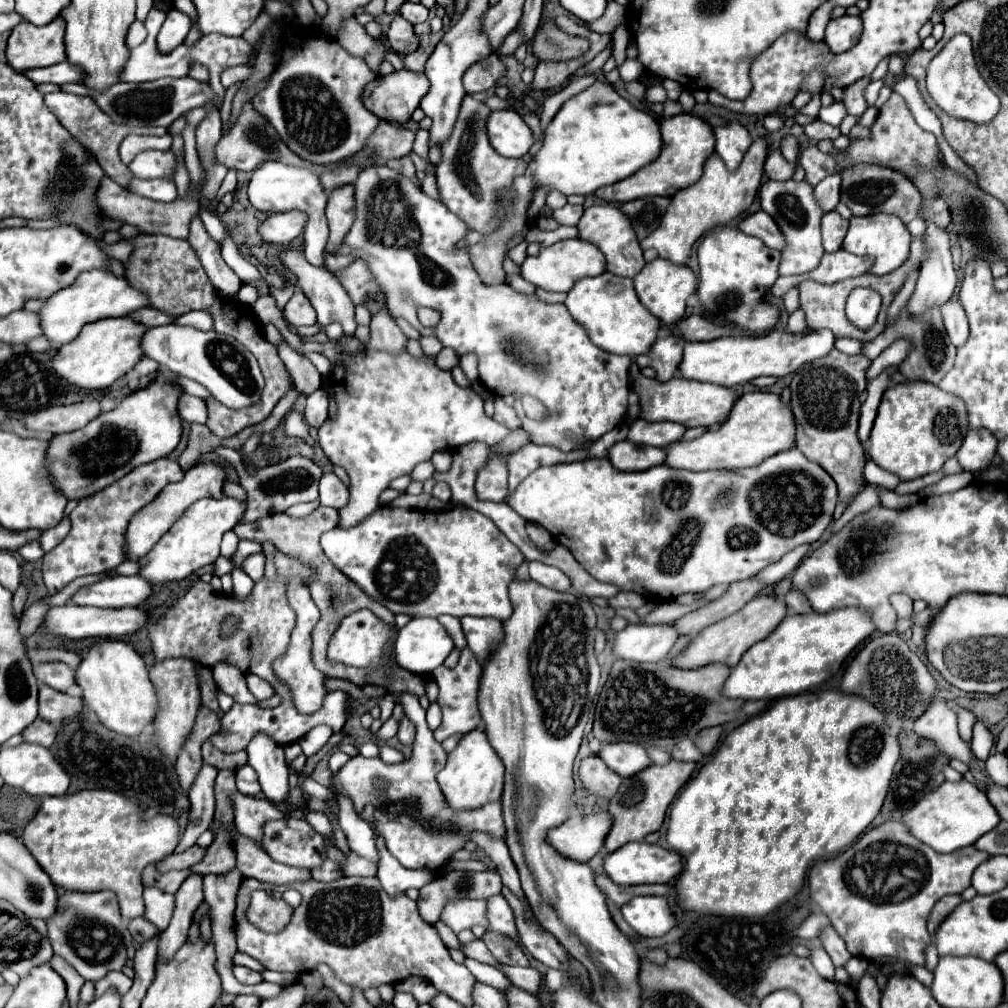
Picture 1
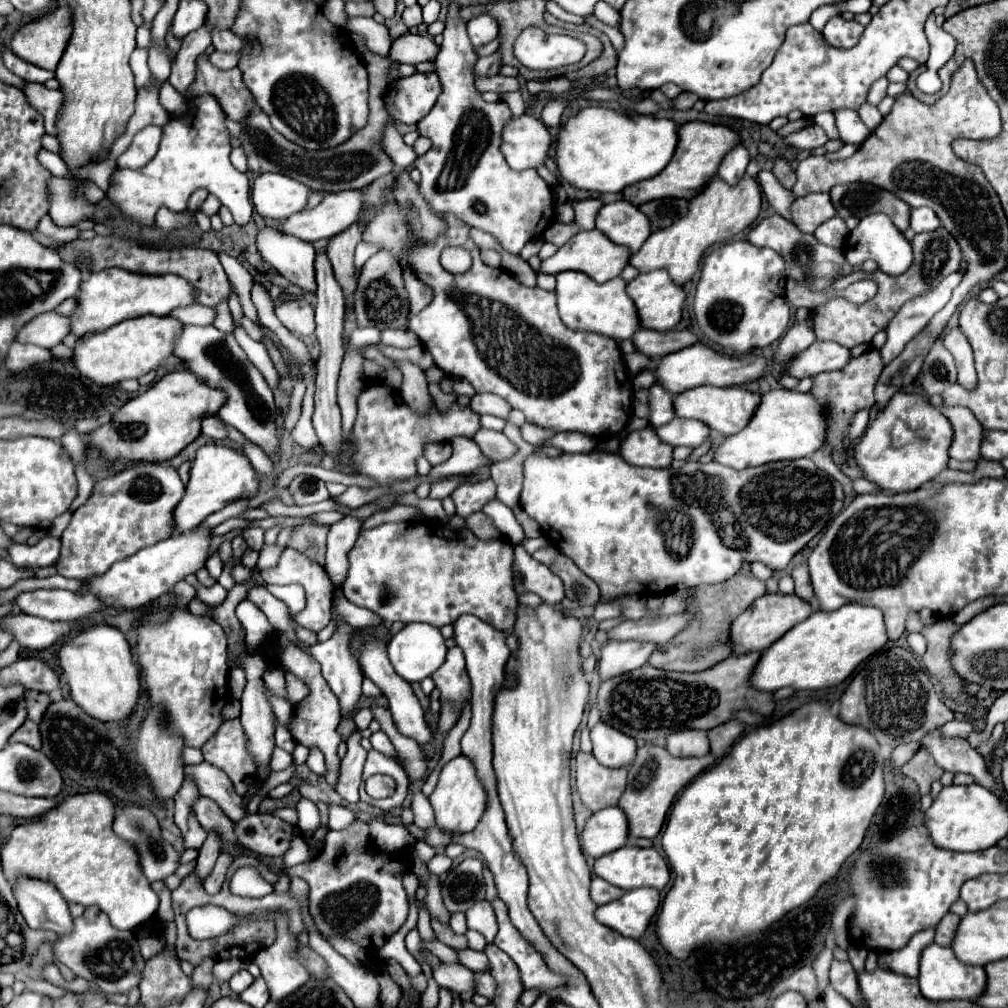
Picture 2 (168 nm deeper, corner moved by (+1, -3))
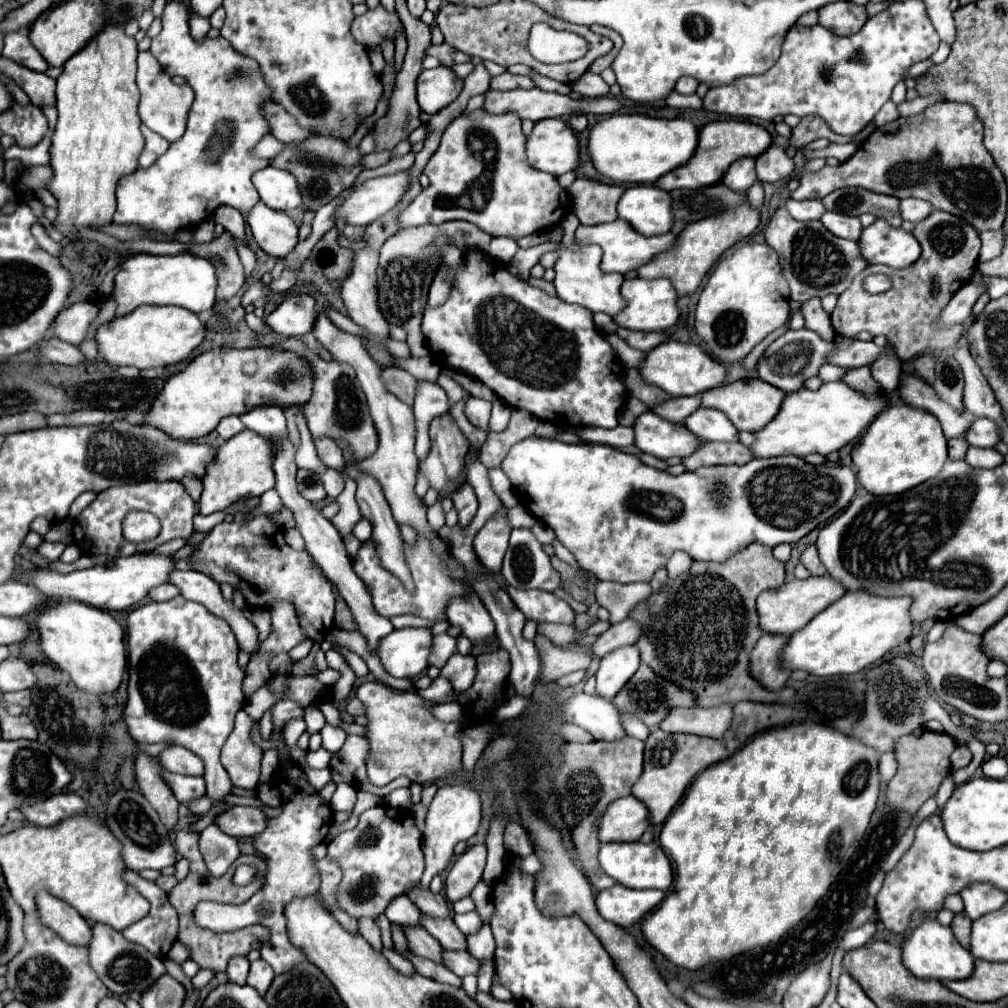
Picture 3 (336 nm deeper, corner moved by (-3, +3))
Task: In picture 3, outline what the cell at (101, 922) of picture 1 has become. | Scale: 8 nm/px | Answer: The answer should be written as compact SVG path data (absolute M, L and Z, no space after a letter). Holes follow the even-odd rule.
M96 924L92 928L92 942L90 942L90 966L94 968L94 972L98 974L98 978L106 984L108 990L112 990L114 994L142 994L146 992L150 986L156 984L156 980L160 976L166 974L166 966L164 962L150 954L146 948L138 946L138 944L130 944L126 942L126 938L122 938L122 934L106 924Z

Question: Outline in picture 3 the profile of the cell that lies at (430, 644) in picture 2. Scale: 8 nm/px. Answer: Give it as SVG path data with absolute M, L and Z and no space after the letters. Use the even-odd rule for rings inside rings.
M402 628L402 630L392 630L388 636L380 638L378 642L378 658L384 666L384 670L394 676L394 678L414 678L422 674L428 668L428 654L430 654L430 638L432 632L426 628Z

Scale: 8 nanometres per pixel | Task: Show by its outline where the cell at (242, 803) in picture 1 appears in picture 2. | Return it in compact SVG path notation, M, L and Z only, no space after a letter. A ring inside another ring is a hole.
M202 762L196 766L184 766L184 772L194 776L202 796L214 800L230 820L238 822L248 814L244 798L234 790L230 778L220 768Z

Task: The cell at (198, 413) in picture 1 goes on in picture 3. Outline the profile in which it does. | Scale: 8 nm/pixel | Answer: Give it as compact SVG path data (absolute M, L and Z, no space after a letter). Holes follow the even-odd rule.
M230 416L230 418L224 418L220 424L218 424L218 428L216 428L216 432L224 438L224 440L228 440L230 436L236 436L238 432L242 432L244 430L244 424L240 422L240 418L238 416Z

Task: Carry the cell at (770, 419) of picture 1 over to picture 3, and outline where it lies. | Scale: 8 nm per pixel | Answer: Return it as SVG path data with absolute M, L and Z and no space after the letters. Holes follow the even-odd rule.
M826 382L816 392L802 388L786 394L778 416L766 428L762 428L762 432L756 432L756 444L752 446L752 452L758 458L786 454L806 456L812 452L828 456L856 440L888 404L890 400L886 394L866 396L850 388L846 382Z

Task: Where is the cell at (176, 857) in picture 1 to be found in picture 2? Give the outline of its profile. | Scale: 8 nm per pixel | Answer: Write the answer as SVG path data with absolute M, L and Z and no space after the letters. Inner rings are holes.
M126 806L126 808L122 808L116 814L116 820L114 820L114 832L120 838L124 838L124 840L128 840L128 842L132 842L136 846L136 850L140 854L140 860L142 860L142 870L144 870L144 874L146 874L146 878L150 882L168 878L180 866L180 854L170 844L166 844L162 840L158 820L148 808L140 808L140 806Z

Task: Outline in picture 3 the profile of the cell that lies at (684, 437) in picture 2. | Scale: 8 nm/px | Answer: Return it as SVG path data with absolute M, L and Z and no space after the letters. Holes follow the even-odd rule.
M698 408L694 414L690 414L684 424L698 434L698 438L706 442L738 442L738 430L734 424L726 418L724 412L714 408Z

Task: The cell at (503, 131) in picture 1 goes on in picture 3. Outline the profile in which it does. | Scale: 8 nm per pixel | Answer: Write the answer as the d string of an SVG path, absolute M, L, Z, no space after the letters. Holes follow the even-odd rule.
M548 118L534 126L526 154L534 168L552 176L574 172L580 166L578 136L560 118Z

